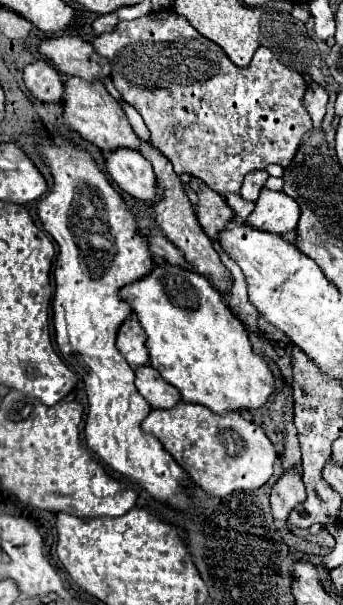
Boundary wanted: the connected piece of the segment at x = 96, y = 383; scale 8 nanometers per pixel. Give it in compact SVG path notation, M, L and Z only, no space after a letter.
M44 136L36 140L36 150L54 178L50 194L38 202L38 216L58 244L52 318L58 350L86 388L90 404L84 424L86 444L112 470L138 482L148 494L188 508L190 498L180 484L188 480L188 474L152 434L142 432L140 422L152 408L136 390L134 370L116 348L118 328L132 314L132 306L118 292L152 272L150 246L140 234L132 210L84 148L70 140Z

